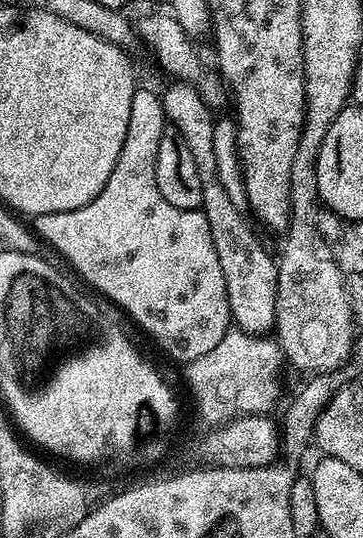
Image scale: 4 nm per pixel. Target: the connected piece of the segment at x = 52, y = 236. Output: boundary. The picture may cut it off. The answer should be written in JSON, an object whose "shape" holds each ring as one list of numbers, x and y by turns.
{"shape":[[137,88,129,108,125,144,121,144,121,156,117,156,105,188,81,208,38,215,33,230,42,241,44,238,53,249,60,250,93,289,116,302,173,361,188,364,216,348,233,323,225,272,221,272,221,260,217,260,217,248,213,248,209,220,202,209,186,210,169,204,161,196,161,188,157,188,157,148,161,148,161,136,168,124,162,97,151,90]]}

